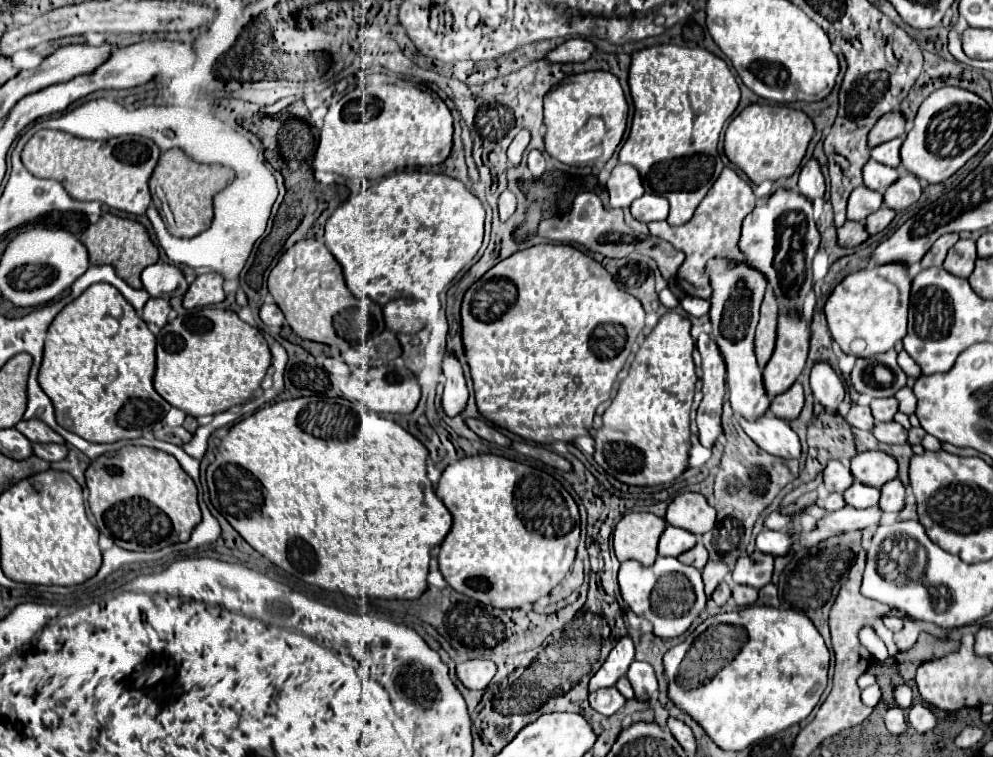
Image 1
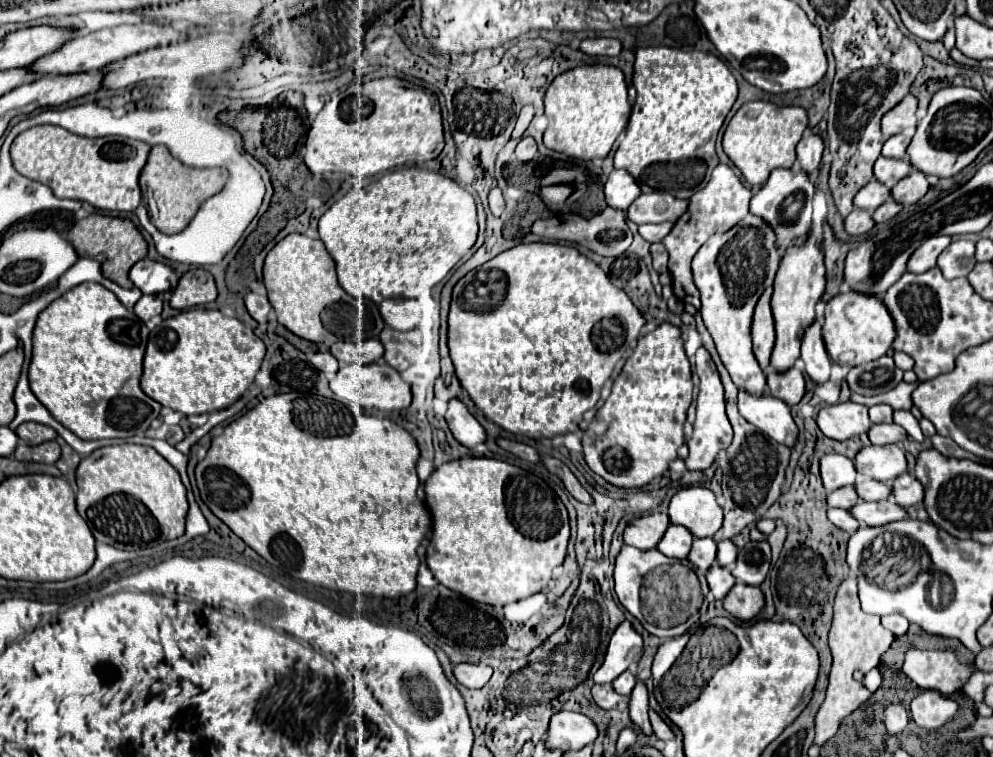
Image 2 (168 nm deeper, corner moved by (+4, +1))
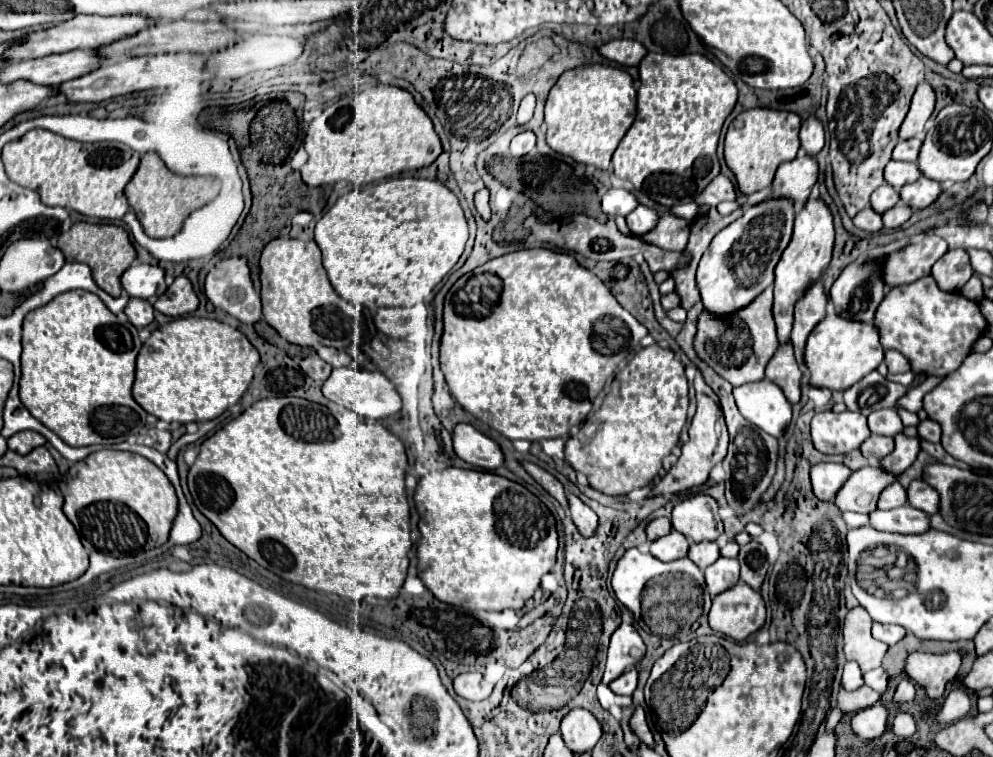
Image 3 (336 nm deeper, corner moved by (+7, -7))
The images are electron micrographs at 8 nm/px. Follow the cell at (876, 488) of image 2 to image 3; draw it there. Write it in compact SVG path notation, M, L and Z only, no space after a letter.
M892 482L888 486L888 490L884 490L884 494L880 494L880 498L878 498L880 510L892 510L892 508L898 508L904 504L906 504L906 490L898 482Z

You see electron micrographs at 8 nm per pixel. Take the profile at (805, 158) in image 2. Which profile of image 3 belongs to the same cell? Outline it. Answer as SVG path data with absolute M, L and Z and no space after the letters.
M810 116L804 124L802 124L802 130L800 130L800 150L804 154L818 154L822 148L824 148L824 128L822 124Z

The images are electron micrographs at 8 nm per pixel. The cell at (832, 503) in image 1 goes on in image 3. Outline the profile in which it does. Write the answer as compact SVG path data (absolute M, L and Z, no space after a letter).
M864 466L862 470L856 470L848 478L848 482L838 490L834 502L842 512L852 510L868 514L876 510L878 494L894 480L896 476L882 472L878 466Z

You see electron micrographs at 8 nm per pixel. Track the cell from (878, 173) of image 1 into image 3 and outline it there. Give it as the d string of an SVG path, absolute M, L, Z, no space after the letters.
M888 162L888 166L884 168L884 180L894 188L900 190L904 184L916 182L920 178L920 170L916 174L916 164L912 162Z

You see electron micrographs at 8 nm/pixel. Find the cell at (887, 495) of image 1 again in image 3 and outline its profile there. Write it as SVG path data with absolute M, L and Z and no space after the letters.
M912 480L908 486L908 502L910 506L924 510L926 514L938 512L938 492L922 480Z

